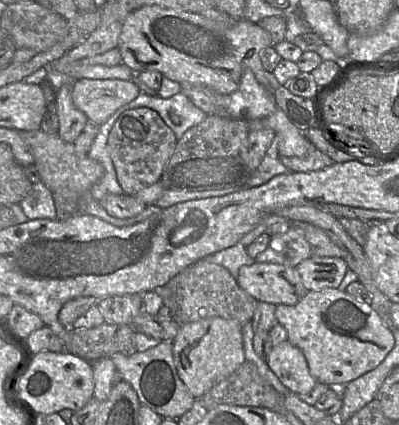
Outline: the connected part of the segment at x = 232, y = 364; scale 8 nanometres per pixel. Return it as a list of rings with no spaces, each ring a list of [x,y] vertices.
[[[221,317],[182,323],[172,341],[173,358],[178,376],[193,397],[203,396],[246,361],[242,330],[243,324],[240,322]]]

